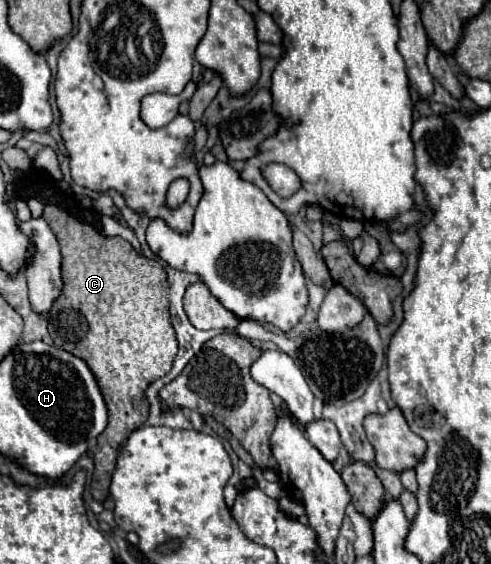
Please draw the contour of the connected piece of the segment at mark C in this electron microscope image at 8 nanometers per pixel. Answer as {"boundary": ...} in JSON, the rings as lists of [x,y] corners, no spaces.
{"boundary":[[[48,204],[44,206],[42,216],[52,232],[56,234],[62,250],[62,282],[64,288],[60,296],[54,300],[50,312],[48,312],[48,330],[58,348],[64,348],[72,352],[74,356],[80,356],[96,376],[96,382],[100,386],[100,392],[104,396],[104,402],[108,406],[108,426],[98,436],[96,448],[92,450],[94,456],[94,476],[90,492],[94,500],[104,502],[108,498],[110,478],[116,466],[118,452],[126,438],[140,428],[146,422],[148,416],[148,400],[146,400],[146,388],[166,376],[172,370],[172,362],[176,358],[178,342],[174,336],[174,328],[170,324],[168,316],[168,282],[166,272],[156,260],[148,260],[134,252],[130,242],[122,238],[104,238],[100,236],[92,226],[78,222],[62,208]]]}

